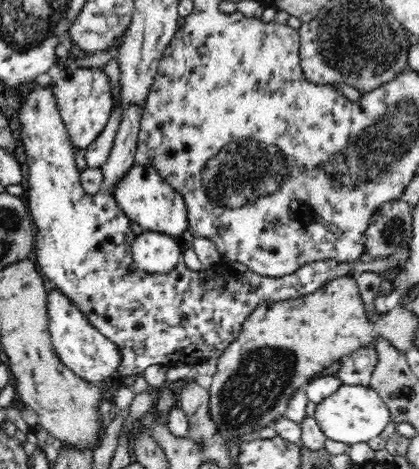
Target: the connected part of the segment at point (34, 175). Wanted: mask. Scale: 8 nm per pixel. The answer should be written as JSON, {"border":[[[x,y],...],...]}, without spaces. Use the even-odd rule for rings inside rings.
{"border":[[[35,86],[27,99],[23,97],[19,119],[25,157],[29,165],[27,206],[36,231],[34,242],[38,268],[49,283],[53,284],[53,289],[67,296],[93,328],[117,344],[122,355],[117,375],[124,381],[132,381],[134,377],[143,375],[152,365],[168,367],[178,362],[195,365],[204,359],[218,358],[228,345],[236,341],[243,322],[261,304],[309,295],[331,279],[349,274],[351,264],[332,259],[307,264],[294,274],[280,278],[263,277],[249,269],[241,273],[235,270],[227,273],[226,269],[219,271],[219,268],[211,267],[193,271],[182,259],[171,271],[165,273],[137,270],[131,257],[134,234],[130,219],[118,206],[114,194],[108,195],[106,199],[92,198],[81,187],[74,145],[61,120],[53,90],[49,86]]]}

